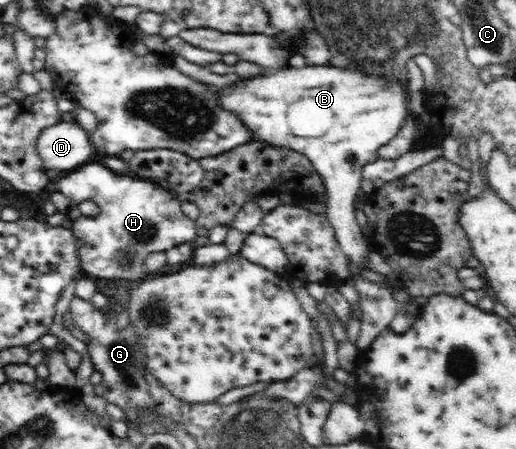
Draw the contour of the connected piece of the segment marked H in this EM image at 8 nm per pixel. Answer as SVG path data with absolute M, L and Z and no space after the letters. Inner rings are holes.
M98 163L84 165L60 179L56 191L70 199L66 218L82 243L79 258L85 275L102 279L140 279L147 269L144 258L148 253L166 252L197 238L195 221L184 215L181 203L168 190L156 183L152 185L148 181L116 175ZM84 202L94 202L99 209L98 215L82 214L79 206Z

